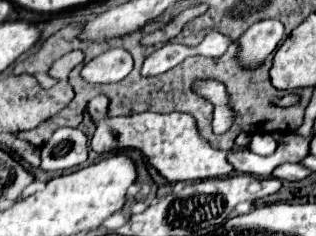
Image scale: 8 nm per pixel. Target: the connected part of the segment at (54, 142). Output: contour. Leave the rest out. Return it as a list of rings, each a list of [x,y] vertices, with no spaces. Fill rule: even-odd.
[[[58,127],[48,143],[42,147],[40,169],[46,173],[58,173],[86,163],[88,139],[76,127]]]

